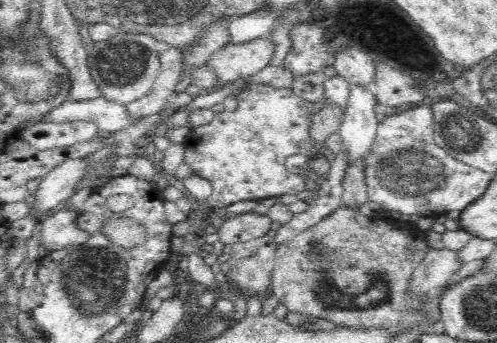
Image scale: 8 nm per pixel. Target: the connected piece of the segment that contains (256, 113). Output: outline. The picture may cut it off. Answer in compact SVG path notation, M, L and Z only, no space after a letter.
M268 75L262 82L244 86L238 94L235 110L226 110L216 113L215 118L206 126L199 126L187 134L184 142L185 161L193 175L203 177L212 185L212 194L208 199L210 204L215 204L218 208L229 207L239 201L255 201L279 197L285 194L299 196L305 191L304 175L307 171L300 174L293 174L285 168L285 161L289 156L303 154L310 158L318 151L315 149L314 140L310 138L309 131L313 129L314 122L311 108L314 102L307 102L299 98L292 88L276 88L268 84Z

